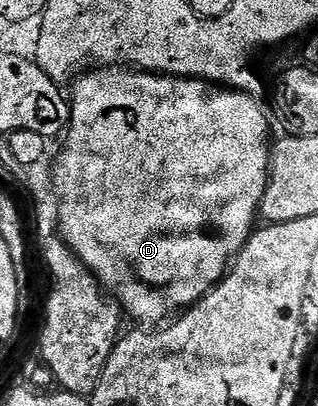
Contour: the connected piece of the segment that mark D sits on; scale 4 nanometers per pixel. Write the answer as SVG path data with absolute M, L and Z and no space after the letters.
M97 65L92 69L86 70L84 73L76 76L72 80L73 95L71 94L71 106L69 109L69 129L63 136L65 148L57 155L57 164L51 168L53 177L53 192L57 195L58 205L58 221L57 231L63 242L68 245L73 254L81 260L86 269L91 272L101 284L102 288L121 306L122 312L126 316L129 315L133 319L138 319L141 325L157 325L162 321L168 320L170 317L176 316L178 313L184 312L186 309L195 306L202 297L212 287L216 287L222 279L225 278L227 268L232 264L233 260L245 247L245 242L249 240L250 235L255 230L255 224L258 222L261 202L263 201L263 193L269 184L269 156L271 154L271 138L269 139L269 119L265 116L265 111L260 107L258 100L254 96L247 94L245 91L234 91L230 88L211 83L203 79L183 79L179 75L159 75L142 71L140 69L130 69L125 65Z

